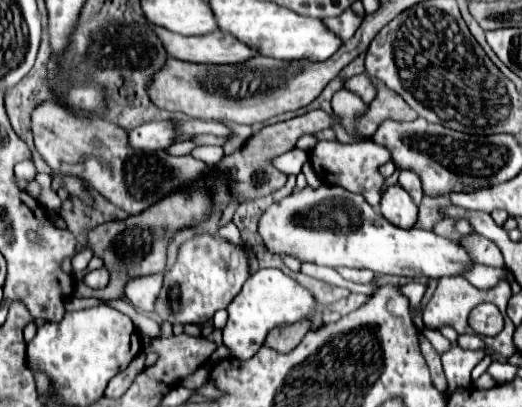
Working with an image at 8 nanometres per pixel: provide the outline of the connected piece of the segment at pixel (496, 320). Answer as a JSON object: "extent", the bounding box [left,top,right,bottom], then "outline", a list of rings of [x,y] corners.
{"extent":[468,303,504,333],"outline":[[[482,303],[474,307],[468,323],[474,333],[500,333],[504,327],[504,319],[494,303]]]}

